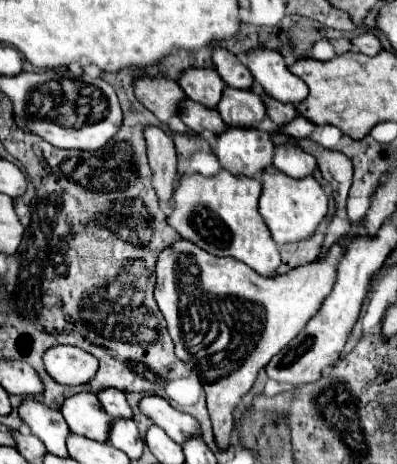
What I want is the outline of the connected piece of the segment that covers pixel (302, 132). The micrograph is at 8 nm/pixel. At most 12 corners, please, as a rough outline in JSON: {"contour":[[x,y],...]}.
{"contour":[[298,115],[286,127],[280,127],[290,137],[304,139],[316,129],[312,121]]}

